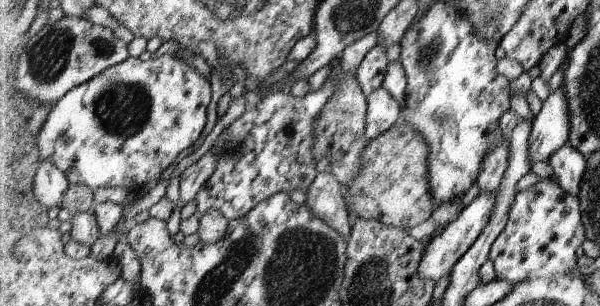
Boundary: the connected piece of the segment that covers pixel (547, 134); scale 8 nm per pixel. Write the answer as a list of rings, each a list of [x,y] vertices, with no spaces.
[[[559,87],[544,102],[536,104],[537,111],[532,121],[528,147],[531,166],[539,163],[539,161],[547,162],[552,157],[552,154],[555,154],[567,144],[567,140],[570,138],[569,104],[567,103],[564,89]]]

